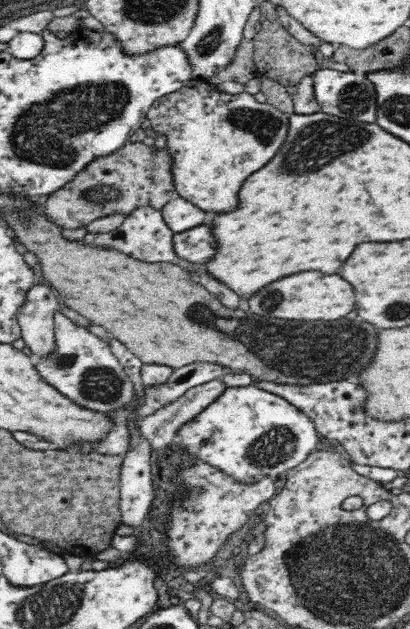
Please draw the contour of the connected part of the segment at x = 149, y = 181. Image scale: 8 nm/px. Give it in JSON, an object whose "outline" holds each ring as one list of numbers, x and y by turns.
{"outline":[[149,140,141,142,126,142,116,153,102,157,93,164,86,167,86,171,80,172,65,188,53,193,46,202,43,202,44,216,48,222,58,226,60,229,80,229,92,223,94,219,108,217,114,213,124,213,129,216,135,209,150,207,161,211,161,209,179,196,174,181,174,158,169,152,169,147,156,149]]}

